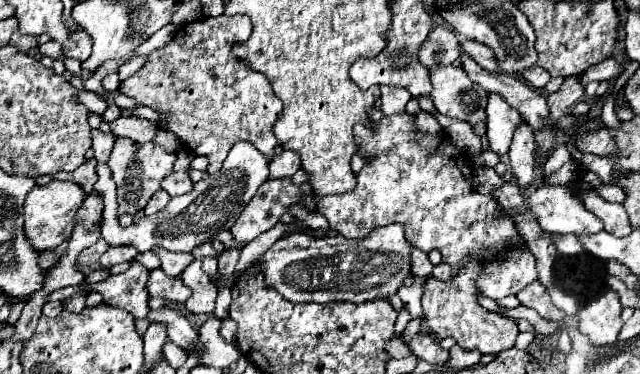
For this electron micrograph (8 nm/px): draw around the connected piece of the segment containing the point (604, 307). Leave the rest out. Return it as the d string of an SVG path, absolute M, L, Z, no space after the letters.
M605 289L579 311L579 331L585 333L595 347L613 345L623 327L621 309L619 295L613 289Z

